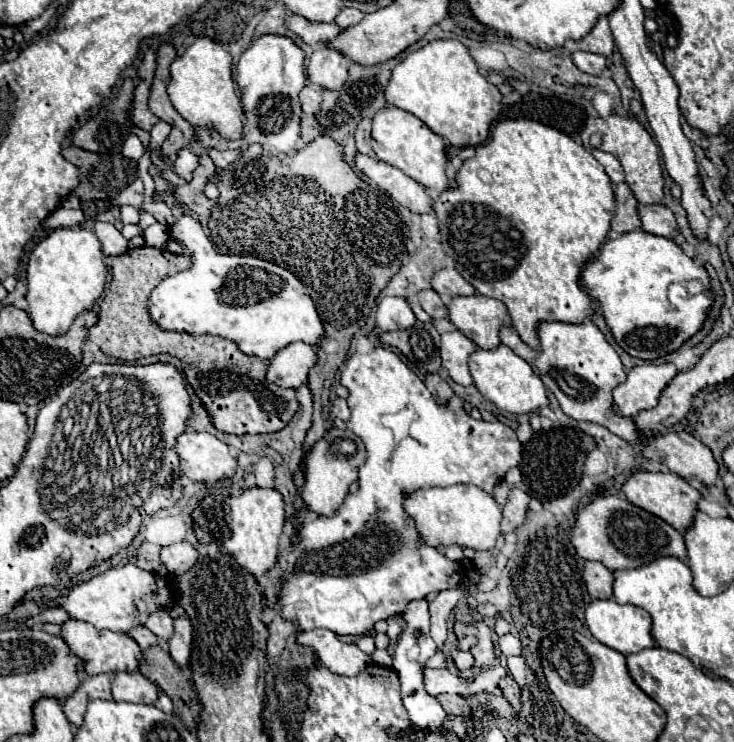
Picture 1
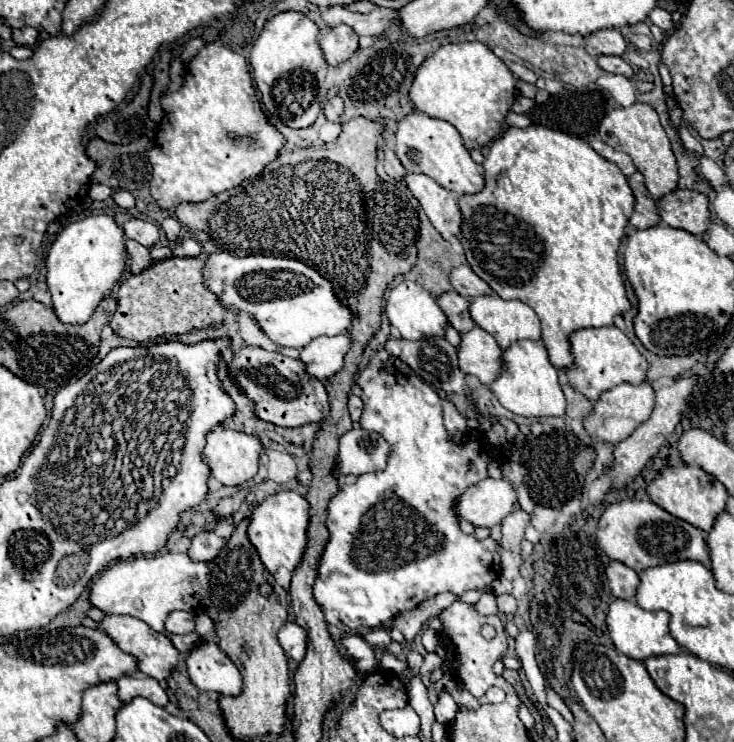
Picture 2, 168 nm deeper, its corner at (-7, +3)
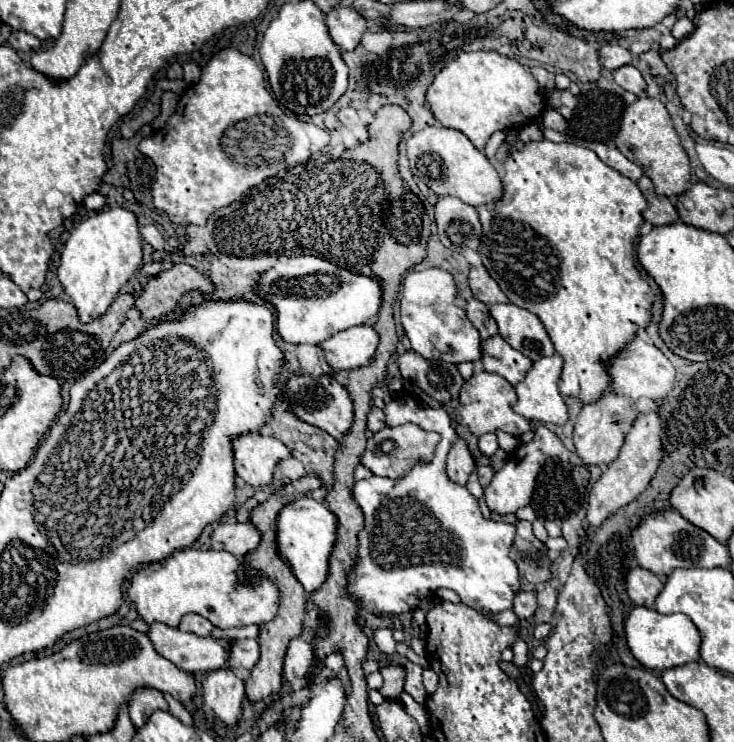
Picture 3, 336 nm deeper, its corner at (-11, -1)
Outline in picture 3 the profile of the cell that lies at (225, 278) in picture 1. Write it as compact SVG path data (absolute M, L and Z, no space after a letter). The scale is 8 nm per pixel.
M315 254L283 256L259 280L259 294L277 308L277 330L291 344L325 342L333 334L367 324L377 318L381 306L381 280L355 274Z

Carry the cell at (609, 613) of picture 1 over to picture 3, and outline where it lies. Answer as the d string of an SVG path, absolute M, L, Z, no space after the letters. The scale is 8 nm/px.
M633 608L627 622L627 646L631 654L649 670L667 670L675 666L683 666L689 662L699 660L699 648L701 648L701 632L685 614L659 614L651 608Z

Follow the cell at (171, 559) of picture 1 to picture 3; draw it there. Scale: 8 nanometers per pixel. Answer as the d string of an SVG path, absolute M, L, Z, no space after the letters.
M225 522L213 530L211 548L227 550L237 556L245 556L257 548L261 542L261 532L251 522Z

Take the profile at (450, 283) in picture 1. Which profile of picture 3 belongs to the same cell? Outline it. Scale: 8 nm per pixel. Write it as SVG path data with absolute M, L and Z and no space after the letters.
M485 266L471 268L471 272L469 272L469 286L471 286L475 298L479 298L485 304L509 302L507 296L503 294L503 290L499 288L499 284L489 276L489 272L487 272Z

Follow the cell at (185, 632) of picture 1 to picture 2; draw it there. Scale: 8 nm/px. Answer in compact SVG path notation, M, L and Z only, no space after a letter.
M201 638L199 644L185 656L185 670L191 682L203 692L231 696L241 692L239 670L209 638Z

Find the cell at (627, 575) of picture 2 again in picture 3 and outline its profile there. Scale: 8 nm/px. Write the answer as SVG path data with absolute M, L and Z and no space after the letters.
M633 568L627 576L627 594L635 606L653 608L657 594L663 590L659 576L645 568Z

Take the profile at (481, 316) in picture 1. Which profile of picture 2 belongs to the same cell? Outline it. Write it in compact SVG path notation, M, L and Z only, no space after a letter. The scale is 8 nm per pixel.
M497 294L477 296L469 304L469 314L471 320L489 332L503 350L517 340L541 338L539 318L519 300L503 300Z

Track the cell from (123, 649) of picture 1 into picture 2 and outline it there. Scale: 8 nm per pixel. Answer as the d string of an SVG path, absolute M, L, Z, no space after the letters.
M105 616L99 620L99 630L103 630L125 654L131 654L137 660L137 670L145 676L163 682L167 680L169 672L179 666L179 652L167 640L165 632L155 632L153 628L147 628L147 624L143 624L141 620L135 620L131 616Z

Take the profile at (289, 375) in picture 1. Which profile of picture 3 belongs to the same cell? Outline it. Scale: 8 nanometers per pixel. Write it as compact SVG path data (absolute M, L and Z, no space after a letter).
M359 324L337 332L323 342L323 352L327 362L335 370L353 370L367 366L377 352L379 332L373 324Z

